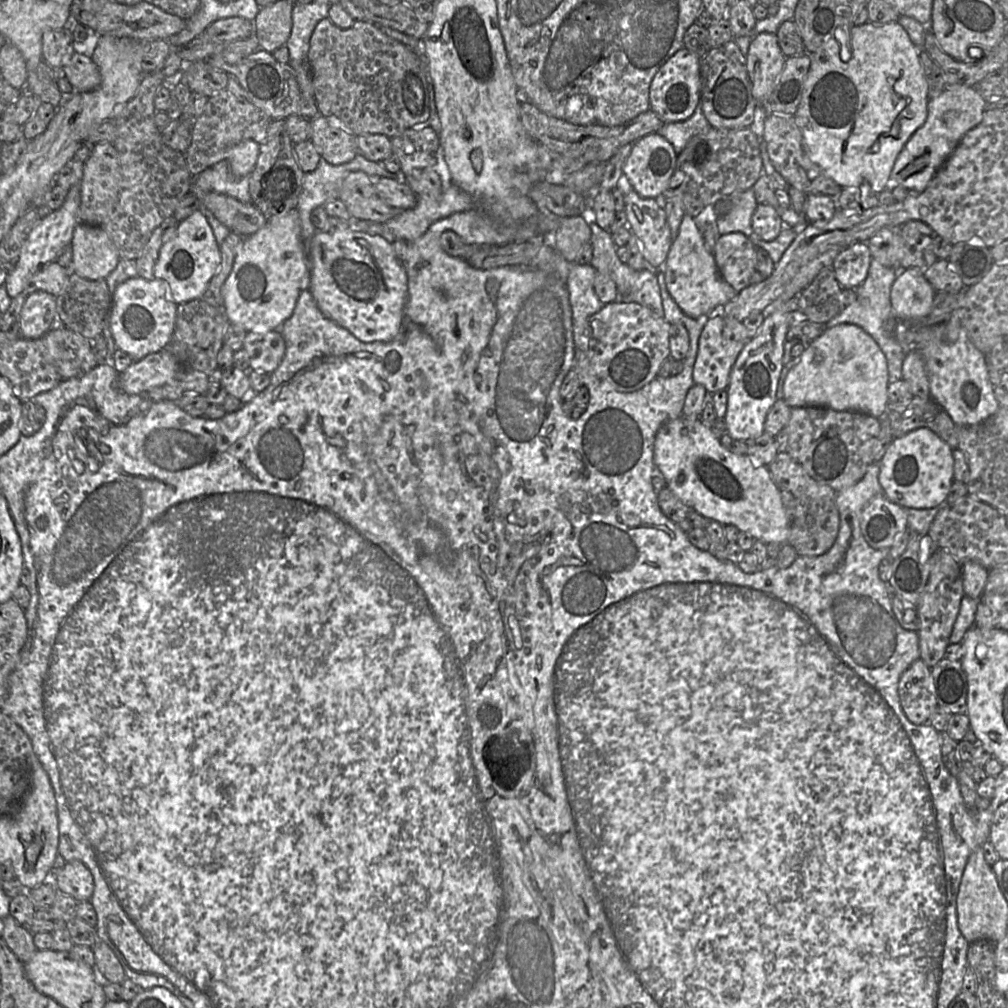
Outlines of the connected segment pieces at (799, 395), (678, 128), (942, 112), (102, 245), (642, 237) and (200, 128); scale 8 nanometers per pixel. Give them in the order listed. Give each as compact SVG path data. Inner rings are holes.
M842 323L825 330L813 340L805 351L794 359L783 386L783 400L790 407L815 406L835 411L856 411L879 418L888 403L887 360L876 341L861 327Z
M699 100L697 107L687 120L682 122L665 122L656 132L668 140L675 152L680 154L688 141L703 130L710 127L702 109L702 102Z
M965 85L946 86L939 96L929 99L926 121L914 132L899 153L889 177L890 186L893 188L903 186L909 191L924 191L936 172L952 154L962 137L982 121L983 114L986 111L985 104L985 100L973 86Z
M80 222L74 229L71 245L74 271L85 279L106 279L121 259L110 235L101 226Z
M634 189L624 194L624 203L628 227L640 242L644 259L653 267L658 267L665 262L673 242L664 209L655 199L643 198Z
M227 90L210 97L204 113L195 120L192 142L185 152L188 169L193 178L216 163L227 160L229 151L244 140L252 139L262 144L272 121L262 109L250 101L240 102Z

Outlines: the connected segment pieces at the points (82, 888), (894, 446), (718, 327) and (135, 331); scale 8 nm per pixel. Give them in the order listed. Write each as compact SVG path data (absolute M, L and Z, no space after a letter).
M71 860L50 878L57 890L72 896L78 902L90 901L94 892L94 879L91 871L81 862Z
M918 428L894 438L878 462L879 483L884 496L903 508L927 509L942 506L953 483L952 450L941 437L928 428Z
M724 314L709 316L710 318L699 337L698 351L693 368L693 380L695 384L703 386L707 392L715 393L718 390L727 389L732 367L750 338L742 321Z
M139 276L121 283L112 294L110 314L111 333L119 350L126 352L133 361L167 349L176 324L178 305L169 284L162 279L146 280Z

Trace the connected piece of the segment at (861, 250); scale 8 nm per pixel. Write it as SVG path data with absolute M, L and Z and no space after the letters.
M866 242L844 248L834 259L832 269L843 288L856 289L867 277L872 255Z

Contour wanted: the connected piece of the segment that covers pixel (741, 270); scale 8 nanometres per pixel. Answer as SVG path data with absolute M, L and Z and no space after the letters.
M745 234L718 236L713 254L721 276L736 292L750 285L756 271L756 247Z

